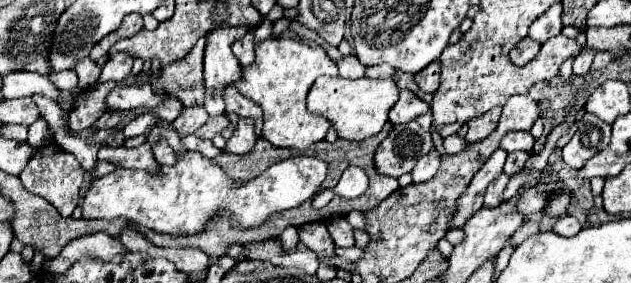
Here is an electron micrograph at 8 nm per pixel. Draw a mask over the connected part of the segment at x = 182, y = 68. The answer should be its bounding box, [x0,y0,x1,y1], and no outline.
[150,37,206,107]

